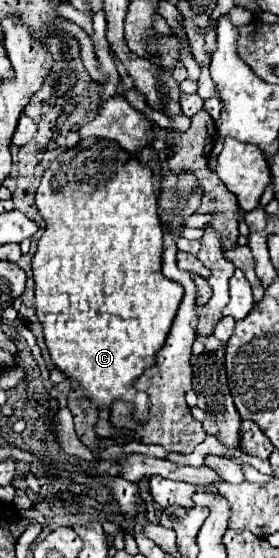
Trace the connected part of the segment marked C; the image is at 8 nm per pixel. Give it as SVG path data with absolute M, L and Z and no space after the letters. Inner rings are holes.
M90 137L90 139L82 139L78 145L68 147L62 155L58 155L50 163L50 167L44 171L42 183L36 191L36 207L46 223L46 229L38 241L38 251L32 259L32 269L34 269L34 283L36 283L36 315L44 327L44 337L46 337L46 347L50 351L50 357L52 357L54 365L68 379L78 381L84 387L90 401L96 403L98 409L110 411L110 405L114 401L130 401L136 405L134 419L138 419L138 421L146 421L146 417L148 417L148 395L136 391L132 383L134 383L134 379L138 379L142 375L144 369L154 365L154 355L164 345L168 331L172 327L174 315L176 315L178 305L184 295L184 291L182 291L182 287L178 287L178 283L174 283L162 275L162 223L158 217L158 205L156 205L158 197L156 197L153 177L154 173L150 171L150 167L138 163L138 157L128 153L126 149L118 147L118 143L114 143L110 139Z

